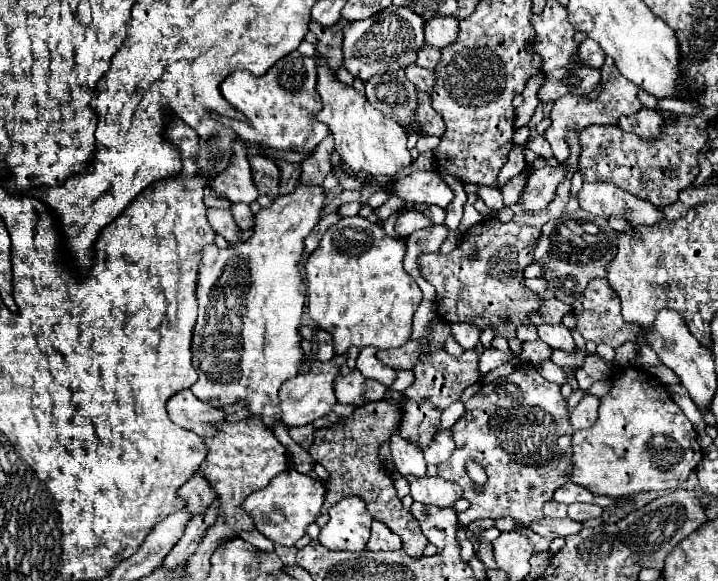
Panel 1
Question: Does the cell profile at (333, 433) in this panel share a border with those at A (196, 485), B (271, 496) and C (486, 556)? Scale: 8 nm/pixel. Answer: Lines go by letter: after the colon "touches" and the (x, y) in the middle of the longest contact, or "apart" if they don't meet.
A: apart
B: touches (323, 502)
C: apart

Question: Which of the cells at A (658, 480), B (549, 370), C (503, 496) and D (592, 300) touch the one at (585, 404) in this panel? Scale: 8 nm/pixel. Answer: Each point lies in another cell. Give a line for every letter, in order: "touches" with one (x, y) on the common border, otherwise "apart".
A: touches (594, 421)
B: apart
C: touches (570, 421)
D: apart

